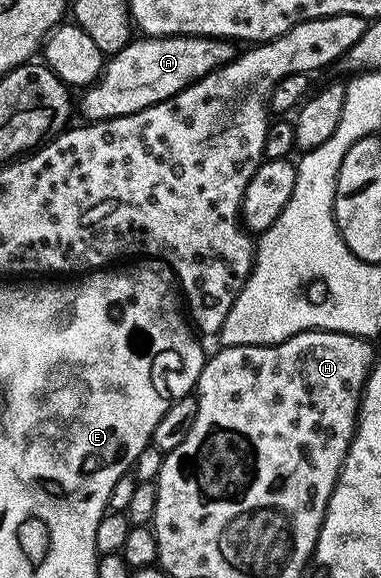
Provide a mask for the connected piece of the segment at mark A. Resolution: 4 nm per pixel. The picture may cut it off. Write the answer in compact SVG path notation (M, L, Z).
M172 35L170 37L139 37L125 45L106 60L103 74L82 92L84 120L98 121L101 119L116 119L122 115L132 115L141 109L149 109L166 99L172 99L181 93L190 83L196 83L211 71L224 67L237 54L234 42L226 39L208 39L206 37L188 37Z

